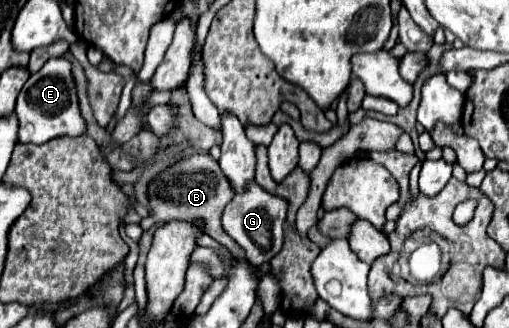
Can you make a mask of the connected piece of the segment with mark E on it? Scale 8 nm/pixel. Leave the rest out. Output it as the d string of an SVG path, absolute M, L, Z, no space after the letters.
M64 57L50 59L44 69L38 73L32 73L26 85L22 87L18 101L16 101L16 117L18 117L18 137L22 143L46 143L54 137L76 137L82 135L86 129L86 123L78 109L78 97L76 87L72 79L72 65Z

